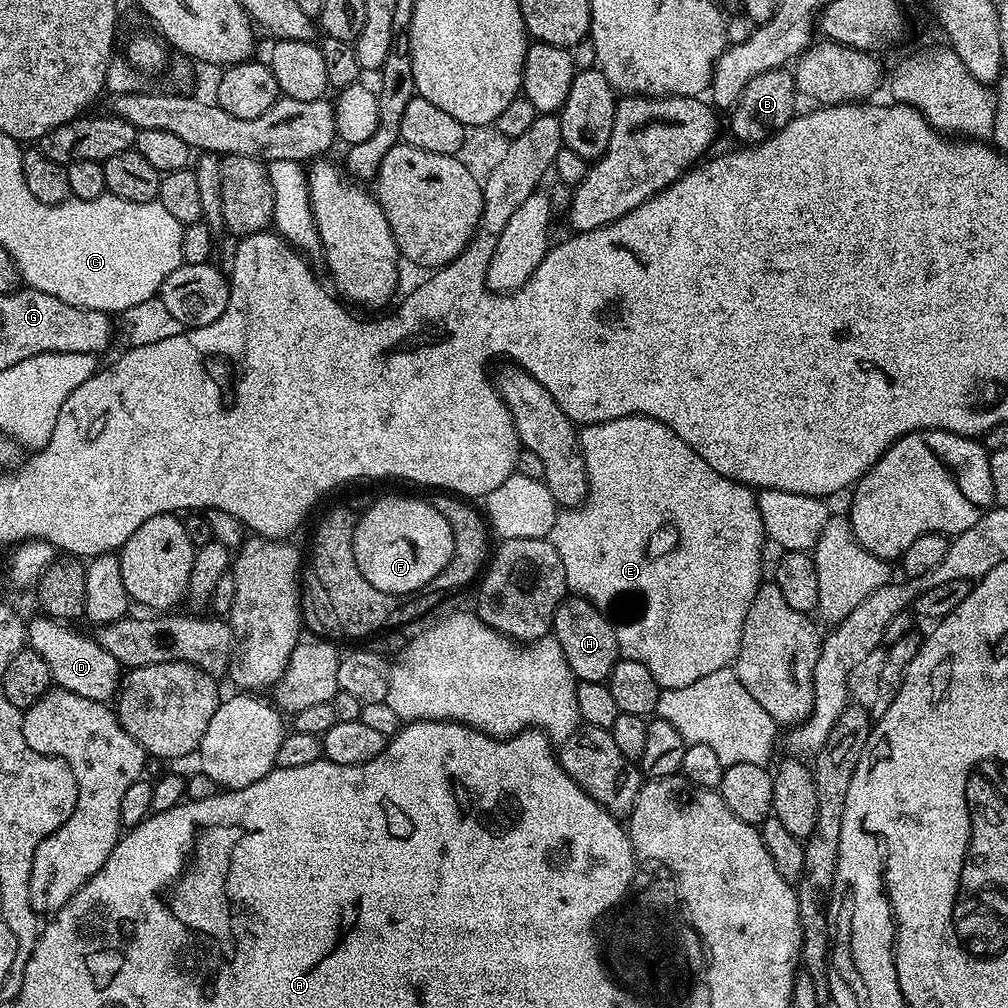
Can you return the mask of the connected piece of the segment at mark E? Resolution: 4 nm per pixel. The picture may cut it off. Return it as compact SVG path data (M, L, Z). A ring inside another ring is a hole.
M623 416L601 424L585 424L579 429L578 435L588 475L588 499L579 508L557 511L550 533L554 550L558 550L558 558L562 558L562 570L566 570L569 589L575 595L589 600L595 608L620 608L620 617L615 617L614 627L621 657L642 662L642 666L654 674L661 689L690 686L690 682L698 682L698 678L706 678L706 674L714 674L714 670L729 667L740 653L746 610L750 610L750 602L754 602L754 594L762 583L760 559L764 556L766 537L756 505L757 493L746 484L739 484L737 480L718 474L714 466L710 466L695 450L686 446L686 442L682 442L682 438L678 438L678 434L674 434L674 430L670 430L667 424L649 416Z

